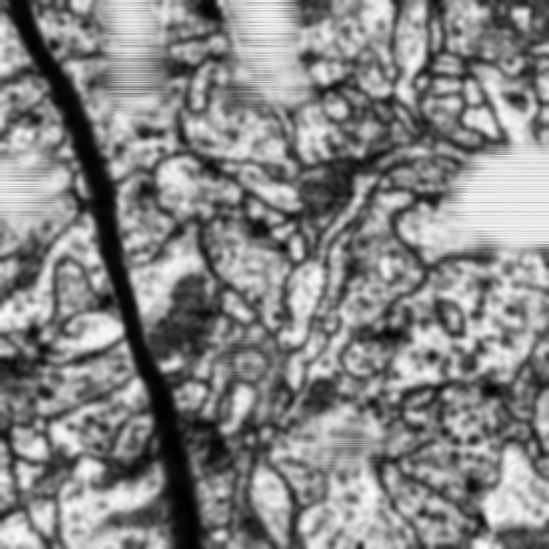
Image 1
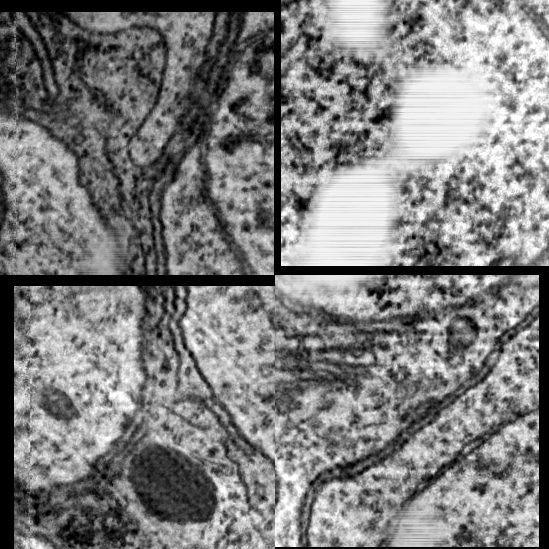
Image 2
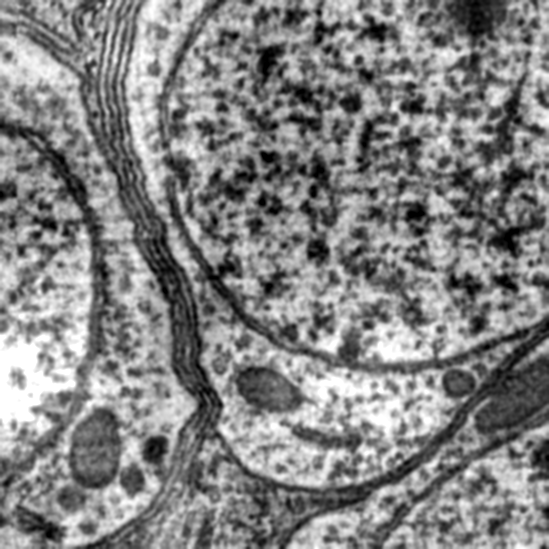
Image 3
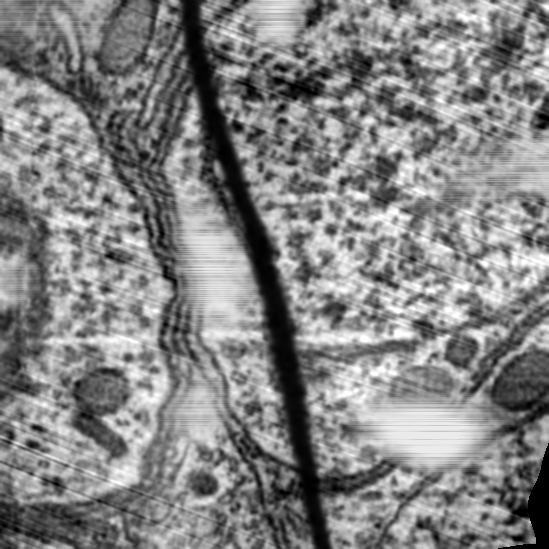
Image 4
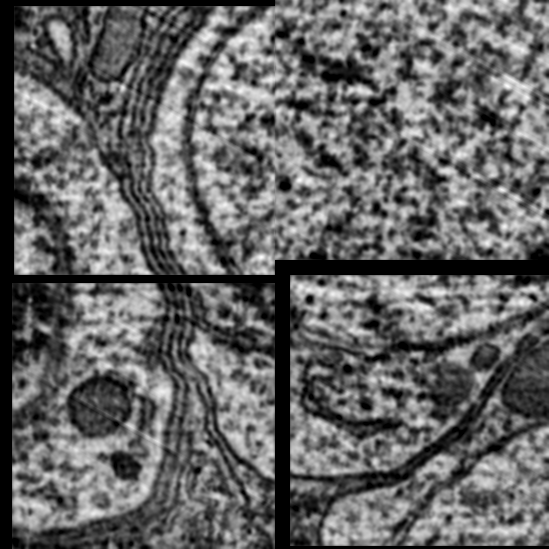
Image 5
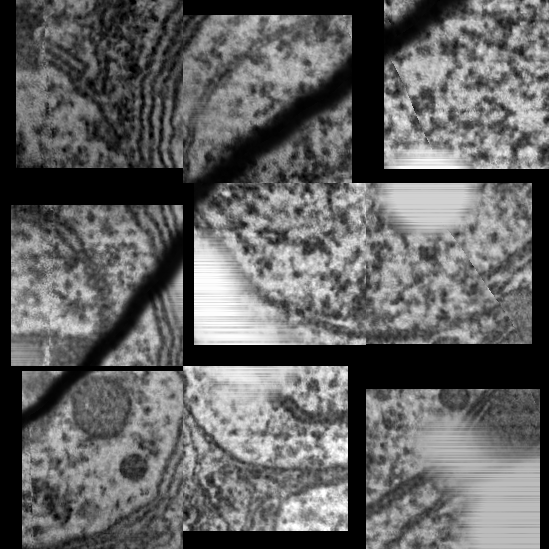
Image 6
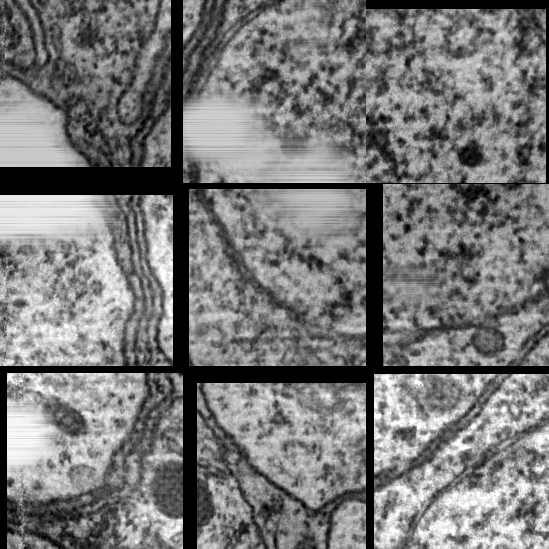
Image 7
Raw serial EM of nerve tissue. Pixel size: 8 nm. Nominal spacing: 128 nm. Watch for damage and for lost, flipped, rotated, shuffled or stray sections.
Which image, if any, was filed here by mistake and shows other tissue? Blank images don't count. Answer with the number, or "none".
1

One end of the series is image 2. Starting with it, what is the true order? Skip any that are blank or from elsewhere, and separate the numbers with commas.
2, 7, 4, 5, 6, 3

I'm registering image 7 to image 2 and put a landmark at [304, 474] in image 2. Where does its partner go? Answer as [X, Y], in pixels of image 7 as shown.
[329, 493]

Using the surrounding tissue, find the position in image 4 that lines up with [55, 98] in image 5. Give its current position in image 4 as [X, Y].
[60, 89]

